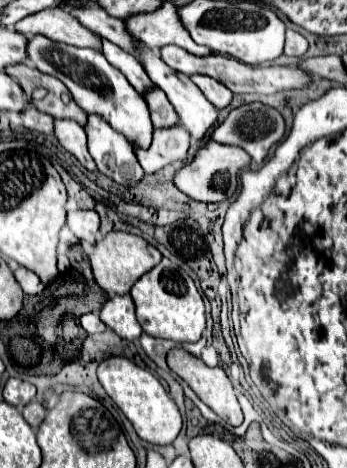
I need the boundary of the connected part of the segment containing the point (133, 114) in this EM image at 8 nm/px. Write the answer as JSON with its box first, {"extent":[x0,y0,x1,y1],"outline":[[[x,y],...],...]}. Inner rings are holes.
{"extent":[26,35,154,149],"outline":[[[36,35],[36,37],[28,39],[26,55],[28,55],[28,61],[36,69],[40,69],[42,73],[58,77],[70,89],[74,101],[86,113],[102,115],[130,143],[136,143],[144,149],[150,145],[154,127],[150,121],[146,101],[142,99],[140,93],[134,91],[134,87],[124,79],[124,75],[106,61],[106,57],[102,53],[96,53],[96,49],[88,49],[88,47],[60,45],[56,41],[48,41],[46,37]]]}

